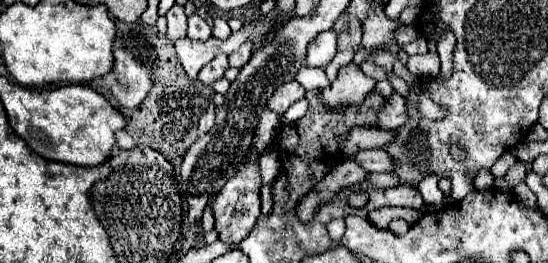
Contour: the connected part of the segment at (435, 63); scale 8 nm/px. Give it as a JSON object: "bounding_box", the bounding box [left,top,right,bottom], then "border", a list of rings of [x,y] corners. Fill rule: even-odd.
{"bounding_box":[406,54,440,78],"border":[[[418,54],[409,57],[406,64],[408,70],[417,78],[436,77],[440,72],[440,59],[437,54]]]}

